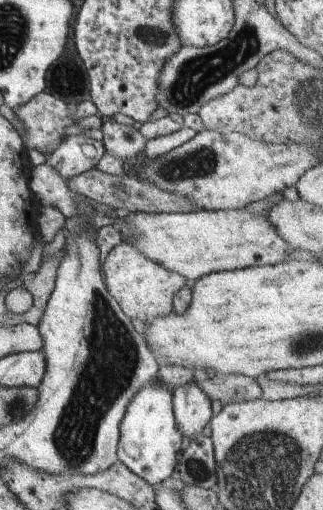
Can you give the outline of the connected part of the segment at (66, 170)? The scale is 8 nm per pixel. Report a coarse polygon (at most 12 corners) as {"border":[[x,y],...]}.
{"border":[[65,137],[47,163],[68,181],[93,169],[103,141]]}

